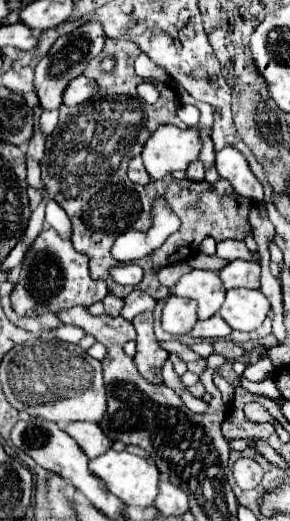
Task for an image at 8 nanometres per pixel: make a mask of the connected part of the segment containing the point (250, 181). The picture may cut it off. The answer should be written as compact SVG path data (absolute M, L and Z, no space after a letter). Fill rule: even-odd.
M226 147L216 153L216 169L218 175L234 187L234 191L240 197L246 197L250 201L262 203L262 185L254 177L254 173L248 167L248 161L240 151L234 147Z

